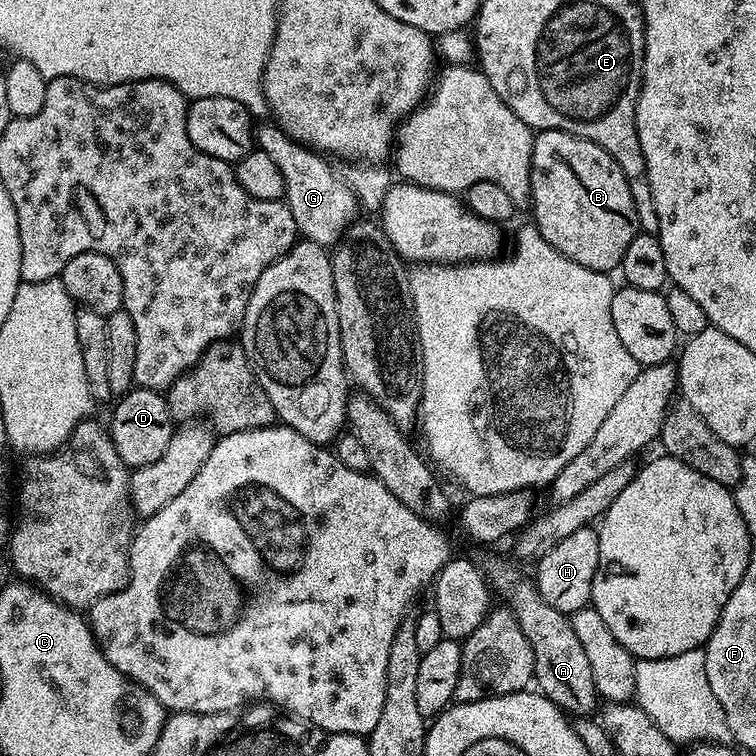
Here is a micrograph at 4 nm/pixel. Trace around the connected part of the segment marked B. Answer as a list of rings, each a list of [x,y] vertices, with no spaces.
[[[562,130],[537,131],[532,137],[530,190],[531,219],[542,238],[546,238],[546,242],[550,242],[558,254],[566,254],[570,262],[578,262],[578,266],[586,266],[586,270],[612,274],[619,269],[622,254],[626,254],[630,242],[634,242],[636,235],[641,232],[640,223],[626,174],[622,174],[622,166],[618,166],[618,162],[614,162],[614,158],[610,158],[602,146]]]

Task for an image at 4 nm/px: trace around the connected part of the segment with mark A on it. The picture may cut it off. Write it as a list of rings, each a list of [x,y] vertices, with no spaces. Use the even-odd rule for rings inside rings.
[[[500,556],[486,557],[482,563],[482,572],[491,591],[504,596],[503,603],[514,614],[522,634],[526,634],[530,650],[534,650],[535,687],[546,699],[573,717],[587,717],[595,713],[598,697],[594,686],[594,670],[590,670],[586,650],[582,650],[582,642],[578,642],[578,634],[574,634],[569,613],[554,610],[554,606],[550,606],[550,602],[540,596],[535,583],[529,577],[527,580],[510,561]]]

